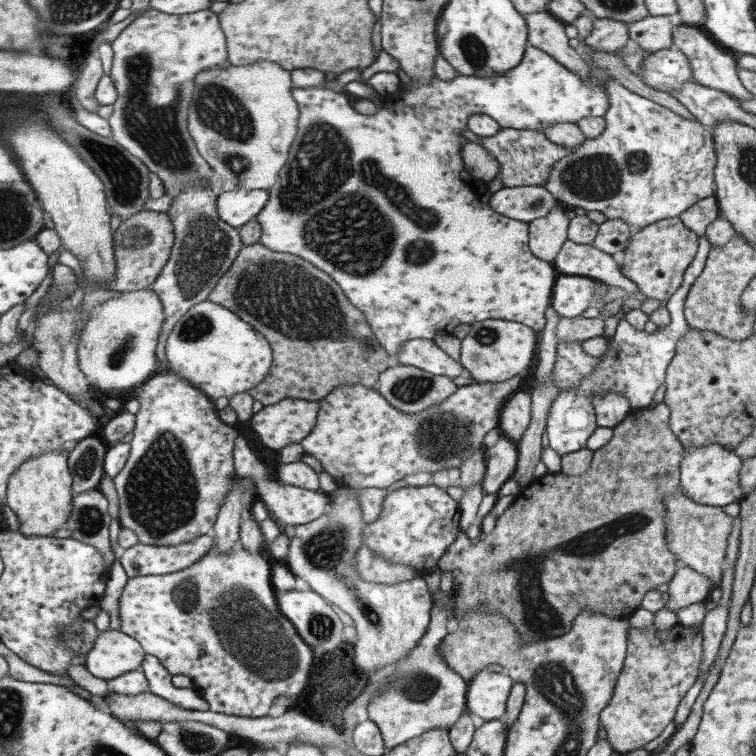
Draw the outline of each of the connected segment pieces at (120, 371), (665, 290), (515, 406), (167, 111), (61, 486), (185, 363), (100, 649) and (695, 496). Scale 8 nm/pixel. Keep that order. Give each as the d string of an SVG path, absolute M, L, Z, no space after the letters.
M154 289L132 290L100 305L100 312L87 321L80 342L82 372L91 386L104 393L141 386L160 371L157 344L165 324L163 301Z
M678 217L652 222L630 238L628 248L622 253L621 270L646 299L667 301L682 283L685 269L697 253L697 244L698 237L685 228Z
M529 388L516 392L502 410L500 426L505 436L515 442L522 440L532 421L532 394Z
M149 8L142 16L132 19L132 23L121 32L111 46L113 61L110 75L119 91L114 102L114 115L109 118L113 127L113 139L129 152L138 156L151 172L158 174L167 194L178 196L182 192L206 184L211 186L214 168L199 152L195 139L189 132L190 106L194 102L198 74L213 68L229 68L230 50L227 36L223 32L220 14L211 10L174 15Z
M58 448L58 450L46 452L41 456L28 460L28 462L24 462L14 472L14 476L10 478L10 490L7 493L6 503L17 513L17 517L21 521L20 531L27 536L53 537L56 530L66 527L74 509L74 497L73 475L67 468L67 455L65 455L65 452Z
M215 302L197 304L175 325L174 331L166 342L165 354L170 362L170 370L183 380L189 381L197 388L203 389L211 398L233 398L236 394L249 393L267 379L274 364L274 350L270 340L257 332L251 324L237 314Z
M111 628L100 631L96 645L84 657L84 664L93 676L107 681L141 668L146 655L144 646L135 637L129 636L123 630Z
M720 444L692 448L683 446L683 459L680 461L682 494L697 504L707 504L707 507L723 507L731 502L737 502L744 495L738 483L740 466L741 458L733 450L727 450Z

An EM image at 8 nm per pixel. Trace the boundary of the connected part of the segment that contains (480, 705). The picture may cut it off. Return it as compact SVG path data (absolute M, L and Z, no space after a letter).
M487 668L469 682L467 710L487 721L504 719L515 681Z

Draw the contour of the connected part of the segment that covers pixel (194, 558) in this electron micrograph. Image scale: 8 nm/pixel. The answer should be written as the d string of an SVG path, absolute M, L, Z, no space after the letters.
M212 534L177 546L136 544L121 551L120 561L130 578L179 572L203 558L215 544Z

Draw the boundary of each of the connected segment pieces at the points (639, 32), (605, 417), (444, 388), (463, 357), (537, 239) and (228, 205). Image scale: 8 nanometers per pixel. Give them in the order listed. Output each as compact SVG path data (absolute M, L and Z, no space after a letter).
M647 16L631 23L629 36L649 53L672 48L671 29L667 16Z
M609 391L592 398L596 412L598 413L598 426L614 428L623 422L632 411L632 402L625 395Z
M399 364L382 372L382 376L375 386L375 389L387 397L392 405L395 405L395 408L411 414L420 413L431 405L438 405L440 402L446 401L458 391L458 388L450 377L431 374L417 366L401 366Z
M489 319L477 322L461 340L460 361L471 376L481 382L505 382L525 374L533 364L537 350L537 334L526 324L513 320Z
M560 203L547 216L530 222L530 248L535 256L545 262L554 263L570 239L568 234L571 221Z
M237 189L218 196L218 213L227 224L239 228L255 219L270 202L270 191Z

